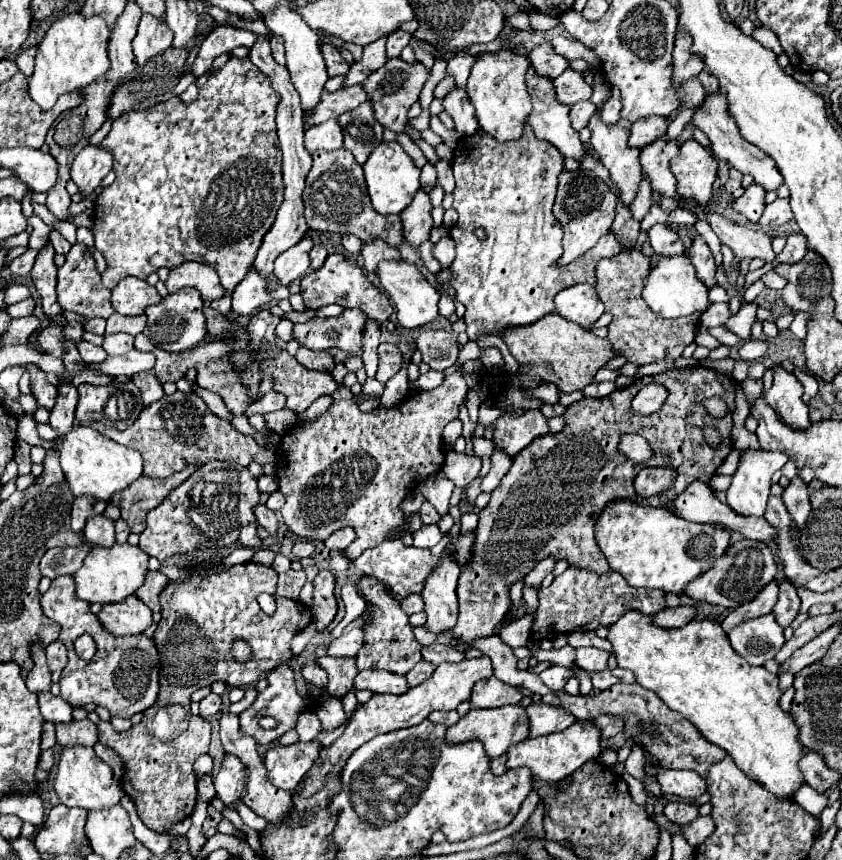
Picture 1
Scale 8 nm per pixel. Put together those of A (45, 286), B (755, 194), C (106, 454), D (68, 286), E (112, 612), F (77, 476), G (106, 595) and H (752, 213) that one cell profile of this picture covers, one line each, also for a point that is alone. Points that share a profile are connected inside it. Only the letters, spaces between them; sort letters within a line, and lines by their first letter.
A
B H
C F
D
E
G

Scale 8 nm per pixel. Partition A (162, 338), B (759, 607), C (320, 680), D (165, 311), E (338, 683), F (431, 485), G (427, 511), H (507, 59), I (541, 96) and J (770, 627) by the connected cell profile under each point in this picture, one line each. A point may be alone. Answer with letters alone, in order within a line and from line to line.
A D
B
C
E
F
G
H
I
J

